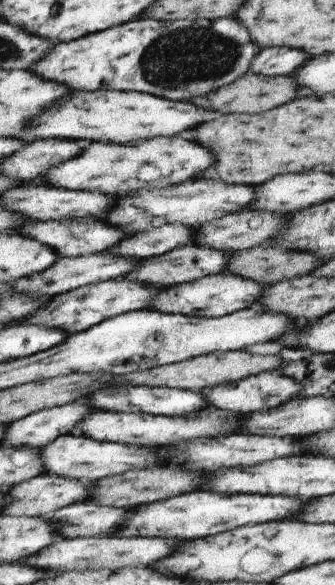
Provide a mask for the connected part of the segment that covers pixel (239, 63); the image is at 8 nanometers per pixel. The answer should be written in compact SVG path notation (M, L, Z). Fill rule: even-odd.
M138 17L70 42L50 46L48 54L36 60L30 70L40 74L42 78L50 78L50 82L56 80L56 84L64 84L69 91L136 91L171 101L188 101L196 96L206 96L208 92L234 82L238 76L248 71L250 60L258 54L259 49L250 40L246 28L236 22L234 17L217 18L213 21L178 19L172 22Z

